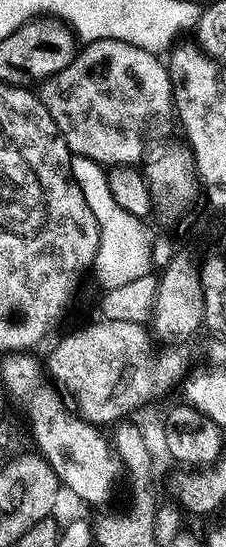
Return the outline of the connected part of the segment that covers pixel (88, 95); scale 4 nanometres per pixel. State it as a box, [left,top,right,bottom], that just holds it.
[38,39,173,167]

